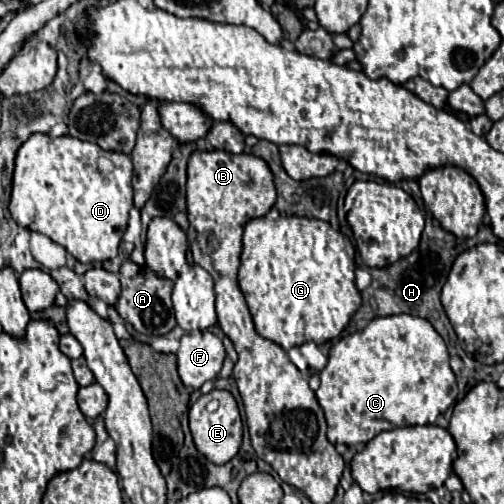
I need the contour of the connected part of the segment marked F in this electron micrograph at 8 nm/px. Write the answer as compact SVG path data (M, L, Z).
M204 330L182 336L176 356L177 371L184 386L198 390L204 382L218 378L226 352L220 338Z

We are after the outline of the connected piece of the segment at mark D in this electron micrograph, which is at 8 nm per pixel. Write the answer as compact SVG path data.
M32 134L16 154L12 178L10 214L34 232L48 236L64 246L78 262L104 262L118 254L118 244L126 232L128 212L132 208L132 160L126 154L102 150L94 142L82 142L72 136L50 138L48 134Z

